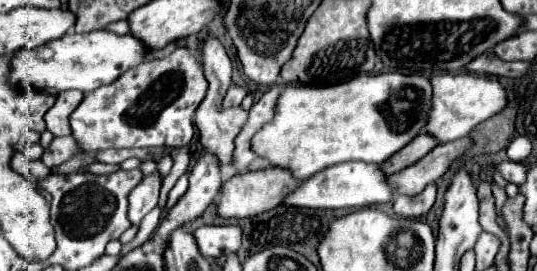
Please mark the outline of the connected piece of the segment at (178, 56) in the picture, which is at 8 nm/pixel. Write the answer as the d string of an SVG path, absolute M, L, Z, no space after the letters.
M176 47L172 53L144 61L128 69L120 79L86 93L70 115L72 135L86 155L78 155L60 165L58 173L74 173L82 165L94 163L92 155L100 149L122 147L184 147L194 137L194 111L208 89L200 63L188 49Z

